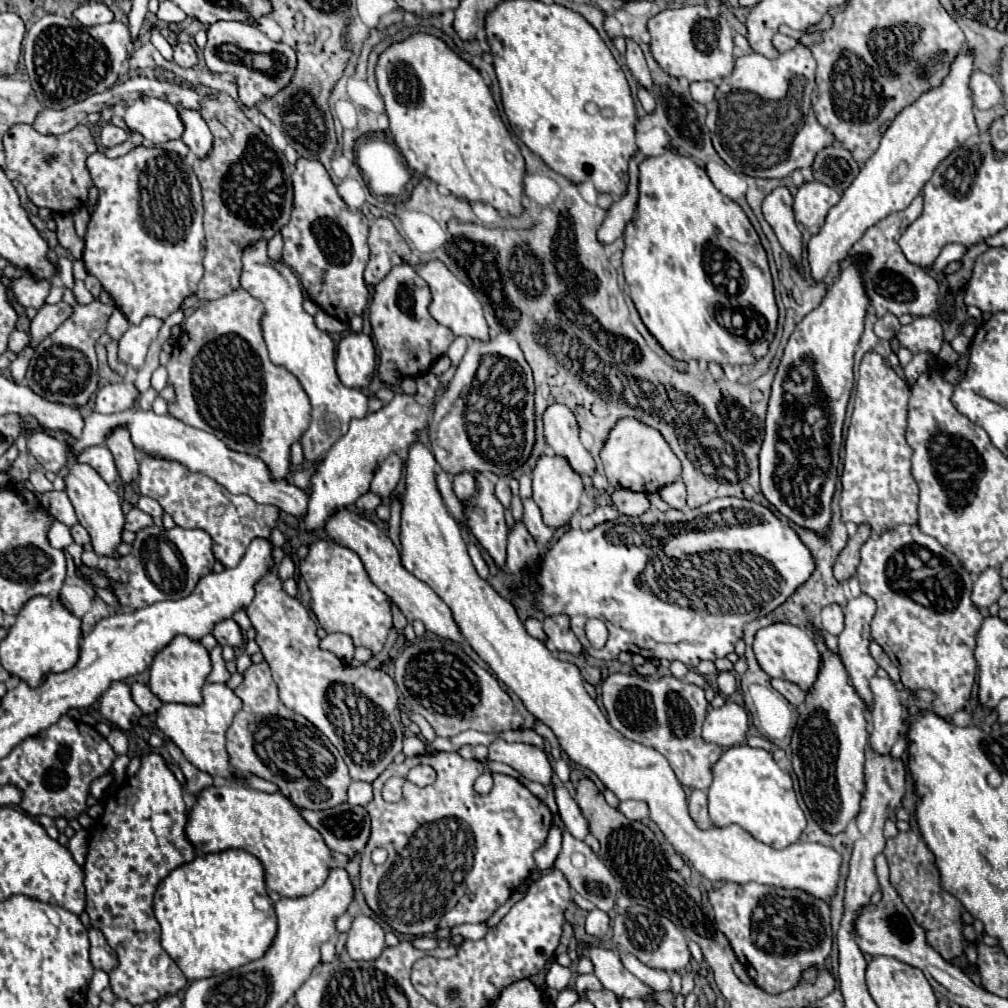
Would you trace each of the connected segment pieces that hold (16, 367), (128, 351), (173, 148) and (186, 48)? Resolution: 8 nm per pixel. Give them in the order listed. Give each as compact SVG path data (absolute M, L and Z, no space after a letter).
M26 348L24 352L18 354L18 358L10 364L10 374L12 374L12 380L16 384L20 384L24 380L24 374L26 374L26 368L28 368L28 362L30 362L30 356L32 356L32 348Z
M148 316L138 326L130 326L126 334L118 340L118 360L130 364L134 370L140 370L146 360L150 342L158 336L162 320Z
M172 140L172 142L154 145L154 147L162 148L163 150L166 150L166 152L176 152L176 154L180 154L182 158L188 154L188 148L186 148L186 144L184 144L182 140Z
M176 44L174 46L174 62L182 68L192 68L198 64L196 50L190 44Z

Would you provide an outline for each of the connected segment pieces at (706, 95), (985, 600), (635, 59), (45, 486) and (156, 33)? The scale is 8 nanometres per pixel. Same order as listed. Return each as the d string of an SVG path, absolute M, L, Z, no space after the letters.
M692 82L690 84L690 94L698 104L708 106L714 100L714 92L716 92L716 86L712 82Z
M988 568L980 576L976 576L976 582L972 586L972 604L978 610L986 610L1000 598L1000 594L1002 594L1002 584L996 568Z
M628 40L626 44L628 44L628 50L626 50L626 64L628 64L630 72L634 74L636 82L638 82L642 88L652 90L654 82L652 82L652 76L650 76L650 70L648 70L648 66L646 66L646 60L644 60L644 54L642 54L640 46L638 46L636 42L632 42L632 40Z
M36 470L36 472L30 474L30 482L32 482L32 486L36 488L36 492L40 492L40 494L54 490L54 488L52 488L52 482L50 482L50 480L46 478L46 474L40 472L40 470Z
M152 28L150 40L152 40L152 44L160 50L160 54L162 54L166 60L172 60L172 46L160 36L160 30L158 30L158 28Z

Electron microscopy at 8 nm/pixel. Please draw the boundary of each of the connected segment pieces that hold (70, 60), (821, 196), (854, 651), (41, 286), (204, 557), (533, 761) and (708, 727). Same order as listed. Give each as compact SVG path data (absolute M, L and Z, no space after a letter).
M46 14L42 16L24 36L24 64L26 64L26 72L28 78L32 82L32 88L36 90L38 100L46 106L46 108L66 108L74 102L80 102L84 98L88 98L90 94L96 92L104 92L108 88L112 88L118 80L120 74L120 66L126 60L128 52L126 46L130 42L130 28L128 24L120 22L120 20L112 20L108 24L100 24L100 26L82 26L78 24L74 18L68 20L64 16L56 16L56 14Z
M822 182L802 184L794 196L796 220L808 230L816 230L824 224L828 210L838 202L840 194L834 188Z
M862 594L854 600L850 600L844 608L844 620L846 620L846 628L842 630L842 634L838 636L838 656L850 676L850 684L854 686L854 690L858 692L858 696L862 698L862 702L866 704L866 710L870 710L872 706L872 692L870 692L870 678L876 674L878 670L878 664L876 660L870 656L868 652L868 644L870 644L870 620L876 612L876 604L874 600L870 600L870 596Z
M24 276L16 278L12 284L14 296L22 306L32 306L32 308L42 308L52 284L48 280L38 280L34 276Z
M150 526L136 534L132 554L124 556L122 560L110 560L106 556L94 556L94 552L82 554L84 564L98 564L98 568L106 568L110 576L122 576L126 584L130 584L130 592L126 596L116 596L122 606L130 608L144 608L154 602L162 600L178 600L192 594L198 580L212 572L214 568L214 554L212 554L212 540L204 530L186 530L186 528L158 528Z
M496 738L488 746L488 758L496 762L504 762L518 770L528 780L540 782L542 786L550 786L552 766L544 750L528 746L528 744L510 744L502 738Z
M726 702L720 708L712 708L706 714L702 726L704 742L718 744L722 748L732 748L746 738L748 730L748 714L740 704Z

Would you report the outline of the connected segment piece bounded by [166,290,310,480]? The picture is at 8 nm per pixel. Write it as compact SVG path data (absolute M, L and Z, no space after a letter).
M236 290L224 298L200 304L182 322L182 336L176 340L166 364L170 374L168 384L176 392L174 402L168 404L168 414L188 426L214 434L230 450L260 458L274 480L286 480L290 476L290 446L302 438L310 424L310 400L290 372L270 362L262 340L262 316L262 302L252 298L246 290Z

